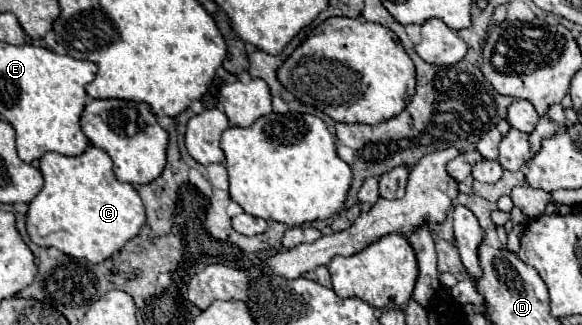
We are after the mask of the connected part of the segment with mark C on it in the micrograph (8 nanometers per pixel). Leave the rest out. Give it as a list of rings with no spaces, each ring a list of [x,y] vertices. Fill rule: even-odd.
[[[90,147],[78,157],[46,153],[40,159],[40,171],[44,175],[44,187],[30,203],[26,215],[28,235],[40,247],[56,247],[70,257],[86,259],[90,263],[102,263],[112,253],[118,253],[130,239],[134,239],[146,223],[146,209],[138,191],[130,183],[120,183],[114,177],[110,155],[98,147]]]

